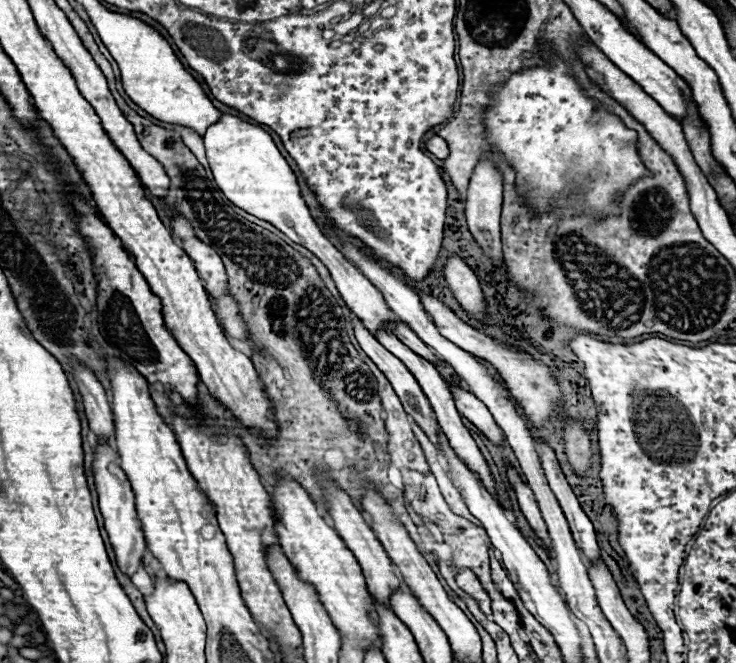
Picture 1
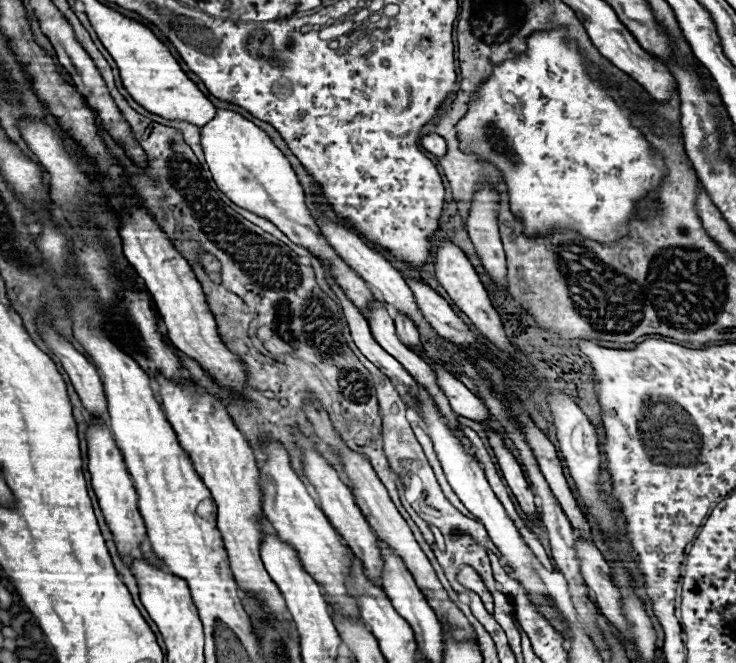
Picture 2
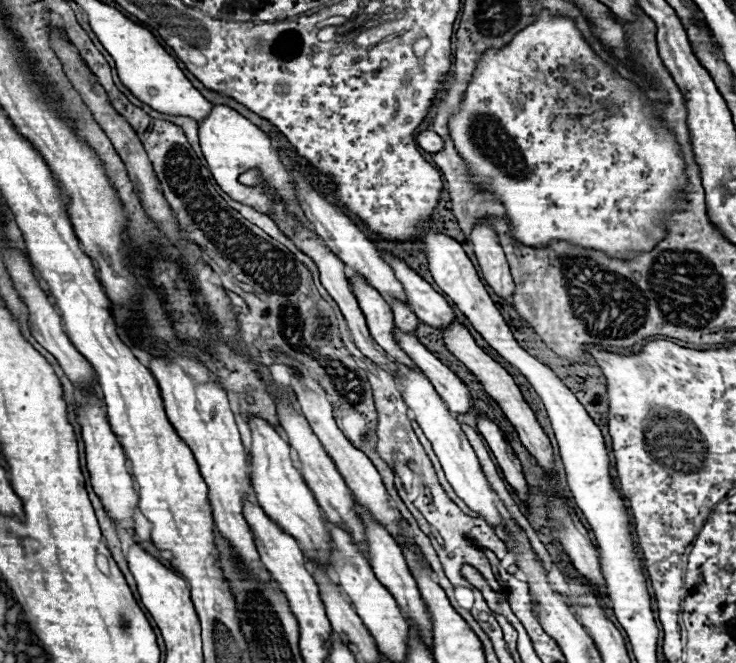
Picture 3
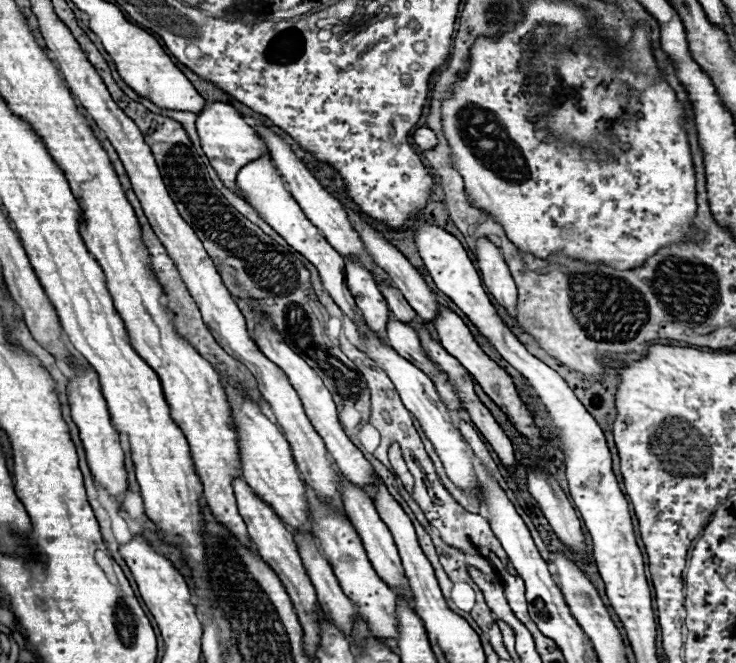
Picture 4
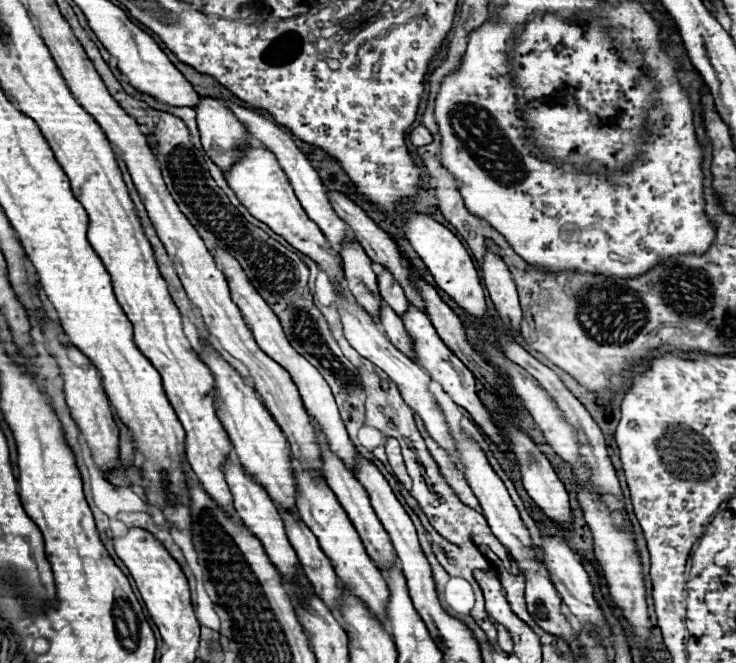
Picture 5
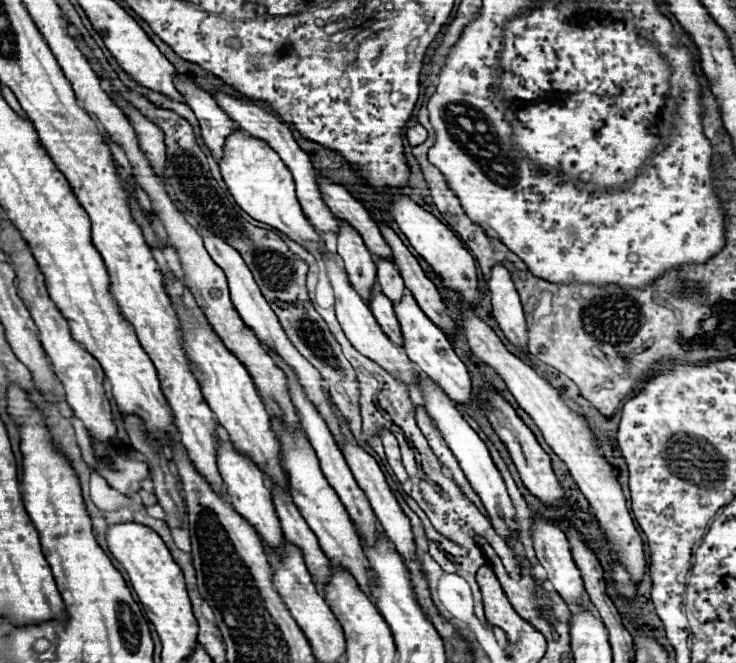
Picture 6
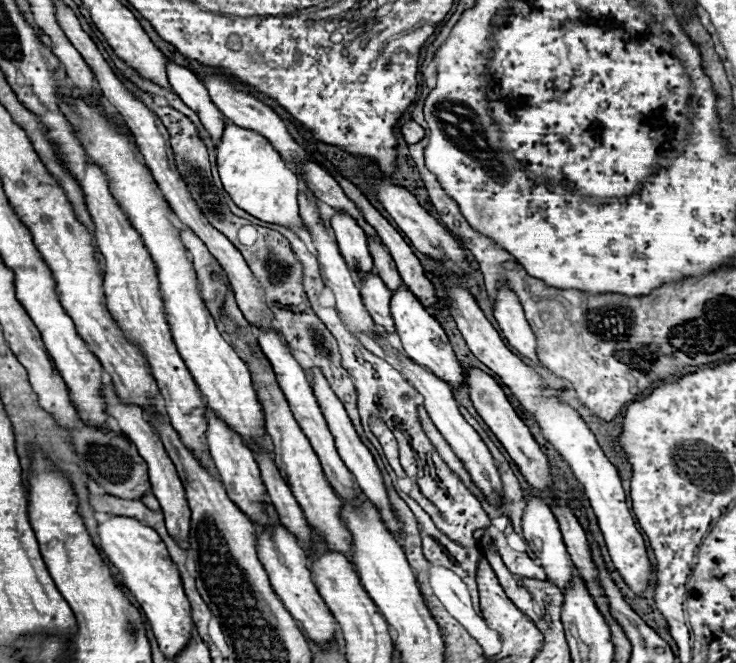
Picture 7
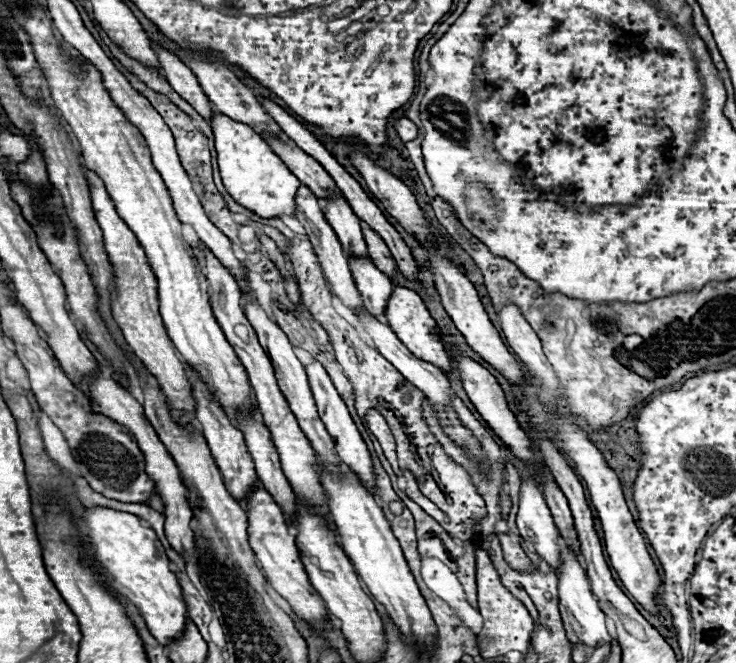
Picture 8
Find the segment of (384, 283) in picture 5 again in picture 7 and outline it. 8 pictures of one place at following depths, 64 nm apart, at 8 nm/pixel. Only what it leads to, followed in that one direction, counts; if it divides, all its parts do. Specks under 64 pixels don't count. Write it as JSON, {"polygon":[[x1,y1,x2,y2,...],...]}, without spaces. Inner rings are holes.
{"polygon":[[368,238,368,248,370,248,370,254,374,258,374,270,382,276,382,280,386,282,386,286,396,292,400,286,402,286,402,280,400,280,400,274,396,270,396,264,390,256,390,252,386,250,386,246,376,240,376,238]]}

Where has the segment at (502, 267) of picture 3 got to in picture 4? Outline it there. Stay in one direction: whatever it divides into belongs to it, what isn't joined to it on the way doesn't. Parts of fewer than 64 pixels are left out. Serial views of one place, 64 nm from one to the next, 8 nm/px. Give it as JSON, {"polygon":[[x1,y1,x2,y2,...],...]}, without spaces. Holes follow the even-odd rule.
{"polygon":[[488,238,478,240,478,268,482,274,482,280,488,288,488,292,494,296,494,300,506,308,506,312,516,318,516,284,510,276,510,270,506,262,502,260,500,248,494,246]]}

